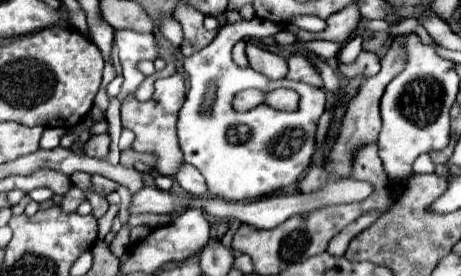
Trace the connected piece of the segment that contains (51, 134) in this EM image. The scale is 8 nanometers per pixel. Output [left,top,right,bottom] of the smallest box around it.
[39,128,65,150]

